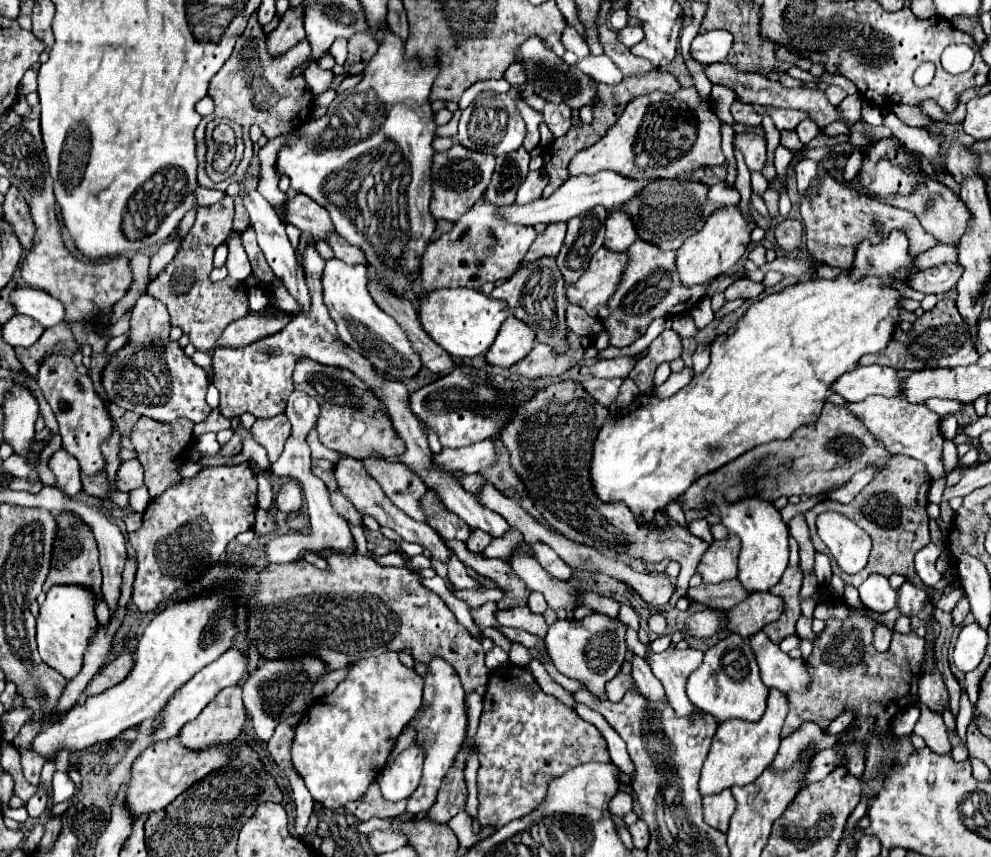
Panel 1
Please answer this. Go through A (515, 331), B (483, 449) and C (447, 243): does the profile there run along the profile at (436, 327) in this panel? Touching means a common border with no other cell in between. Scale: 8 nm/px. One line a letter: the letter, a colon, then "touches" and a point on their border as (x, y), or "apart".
A: touches (496, 335)
B: apart
C: touches (449, 287)

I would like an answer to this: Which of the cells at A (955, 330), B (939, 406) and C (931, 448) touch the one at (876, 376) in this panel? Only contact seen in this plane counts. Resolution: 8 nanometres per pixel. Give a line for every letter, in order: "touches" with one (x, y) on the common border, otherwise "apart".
A: touches (884, 365)
B: apart
C: touches (873, 395)

